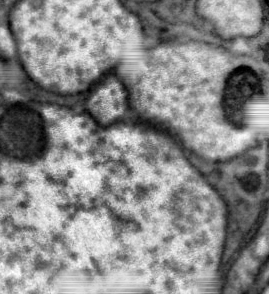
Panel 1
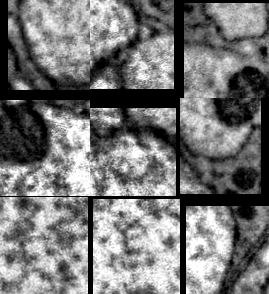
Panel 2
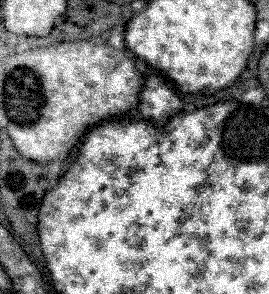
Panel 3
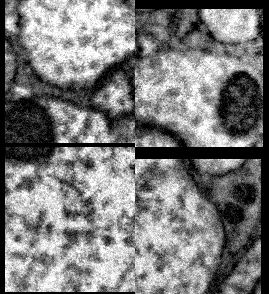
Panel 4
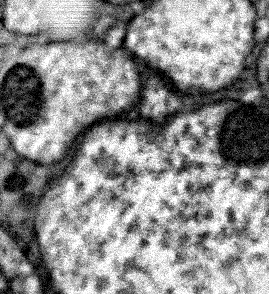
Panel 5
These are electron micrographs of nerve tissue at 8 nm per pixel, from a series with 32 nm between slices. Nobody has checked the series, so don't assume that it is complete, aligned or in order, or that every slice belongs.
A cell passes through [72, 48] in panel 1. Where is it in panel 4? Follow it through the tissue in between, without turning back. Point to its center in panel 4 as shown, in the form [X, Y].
[75, 31]

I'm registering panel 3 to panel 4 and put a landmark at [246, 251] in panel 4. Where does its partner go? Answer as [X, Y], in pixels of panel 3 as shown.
[14, 239]

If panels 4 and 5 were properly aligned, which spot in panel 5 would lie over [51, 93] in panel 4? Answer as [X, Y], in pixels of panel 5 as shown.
[222, 98]

